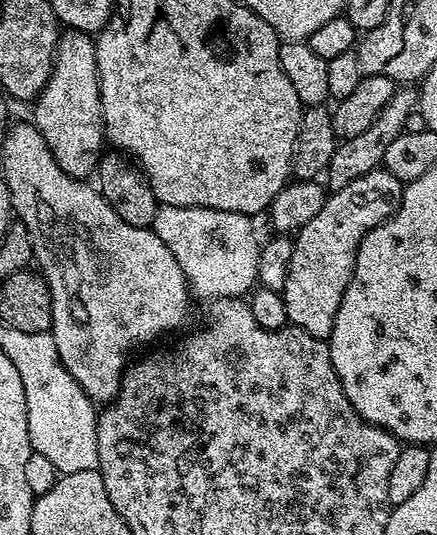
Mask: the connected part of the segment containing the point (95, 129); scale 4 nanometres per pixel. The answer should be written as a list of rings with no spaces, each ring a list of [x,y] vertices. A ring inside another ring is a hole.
[[[72,30],[60,33],[57,52],[53,56],[53,73],[51,78],[47,78],[47,86],[43,86],[43,90],[37,95],[32,108],[31,123],[37,127],[39,134],[43,134],[43,142],[47,142],[55,162],[59,162],[61,169],[74,176],[76,180],[92,177],[96,173],[103,155],[101,147],[106,147],[107,141],[105,123],[101,117],[101,83],[97,69],[97,45],[90,33]]]

